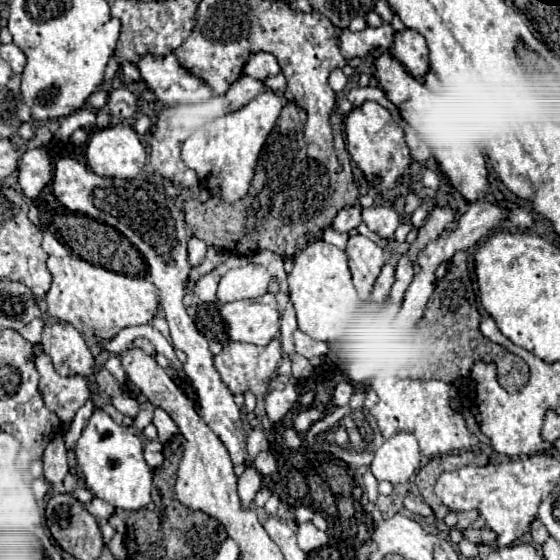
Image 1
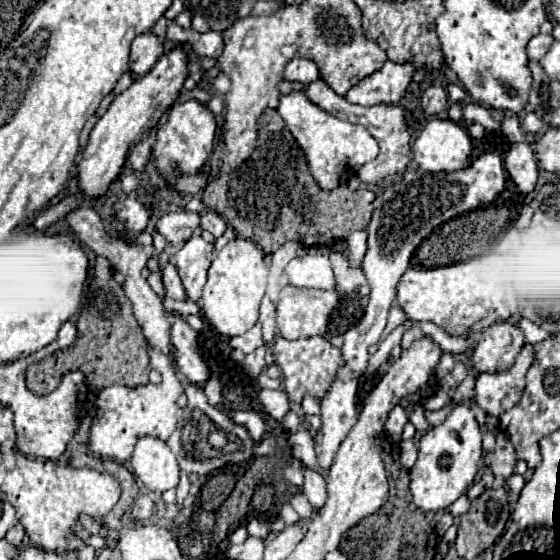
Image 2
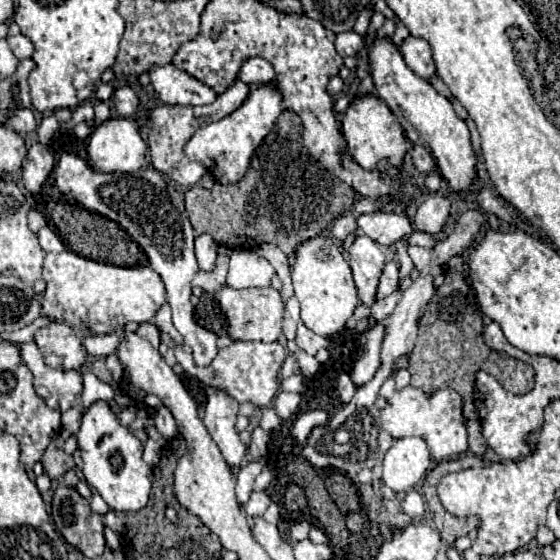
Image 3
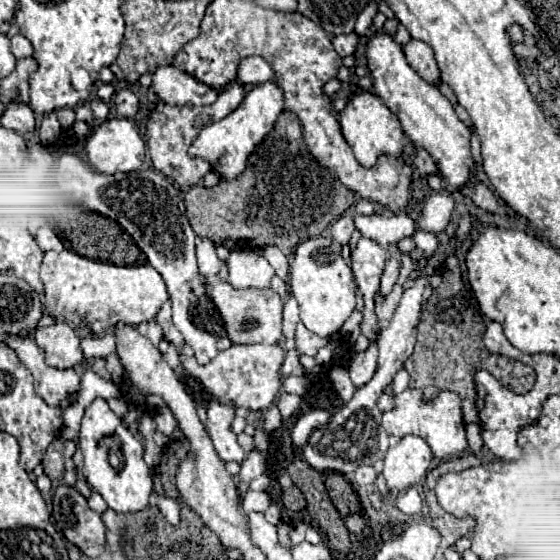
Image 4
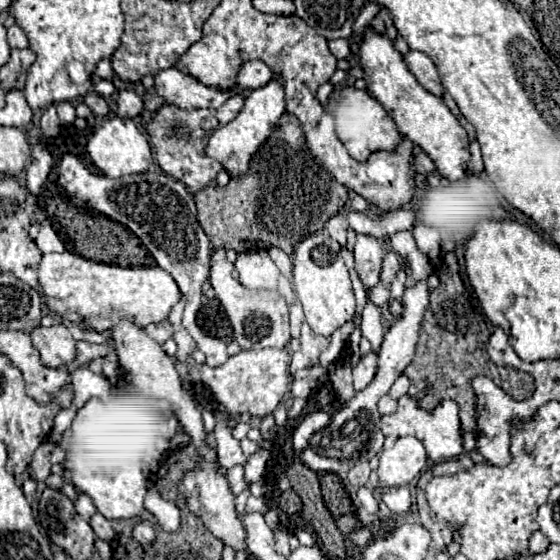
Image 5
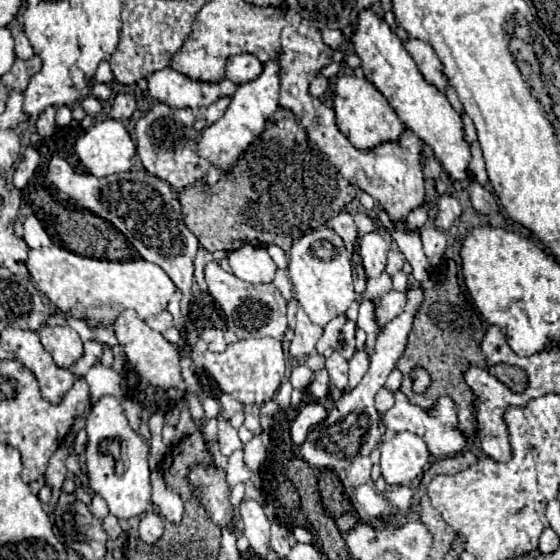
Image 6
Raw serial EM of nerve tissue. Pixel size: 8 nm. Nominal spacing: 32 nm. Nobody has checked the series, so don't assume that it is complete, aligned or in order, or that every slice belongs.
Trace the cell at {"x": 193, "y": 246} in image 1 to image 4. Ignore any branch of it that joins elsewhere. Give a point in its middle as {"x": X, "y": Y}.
{"x": 250, "y": 316}

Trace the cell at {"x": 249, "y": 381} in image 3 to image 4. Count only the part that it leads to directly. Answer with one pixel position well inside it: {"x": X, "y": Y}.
{"x": 250, "y": 377}

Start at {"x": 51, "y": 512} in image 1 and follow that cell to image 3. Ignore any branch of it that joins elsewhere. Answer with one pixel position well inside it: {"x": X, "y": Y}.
{"x": 82, "y": 528}

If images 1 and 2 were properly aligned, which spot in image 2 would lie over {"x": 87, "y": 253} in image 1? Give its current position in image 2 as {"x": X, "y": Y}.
{"x": 473, "y": 249}

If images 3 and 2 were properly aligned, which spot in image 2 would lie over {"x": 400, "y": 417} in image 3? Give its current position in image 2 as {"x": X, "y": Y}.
{"x": 159, "y": 417}

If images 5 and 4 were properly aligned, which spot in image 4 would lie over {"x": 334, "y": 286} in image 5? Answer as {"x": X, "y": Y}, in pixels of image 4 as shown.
{"x": 333, "y": 288}

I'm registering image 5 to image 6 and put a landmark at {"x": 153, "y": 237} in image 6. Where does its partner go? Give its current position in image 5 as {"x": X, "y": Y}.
{"x": 168, "y": 241}

